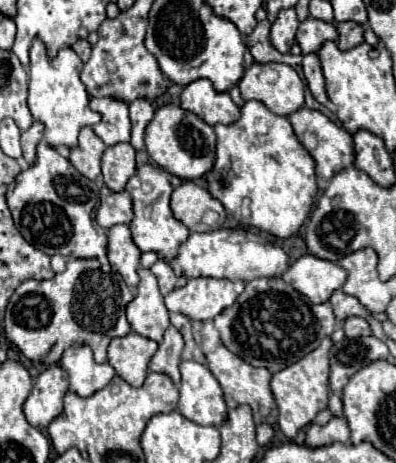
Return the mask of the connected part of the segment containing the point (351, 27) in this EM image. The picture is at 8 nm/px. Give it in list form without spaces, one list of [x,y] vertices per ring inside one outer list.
[[[334,22],[334,26],[338,30],[338,48],[340,50],[350,50],[364,42],[364,38],[362,38],[364,26],[360,26],[356,22]]]

